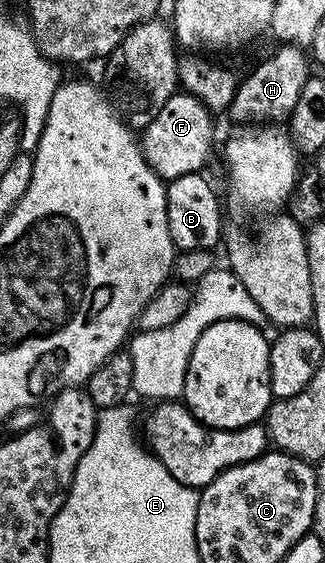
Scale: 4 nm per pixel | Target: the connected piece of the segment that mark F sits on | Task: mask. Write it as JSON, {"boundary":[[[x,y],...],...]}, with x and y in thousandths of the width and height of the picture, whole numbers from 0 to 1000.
{"boundary":[[[545,162],[495,190],[495,199],[434,231],[434,263],[440,281],[465,302],[505,323],[545,318],[557,311],[625,307],[637,284],[649,279],[649,263],[662,258],[662,215],[649,195],[618,183],[591,165]]]}

